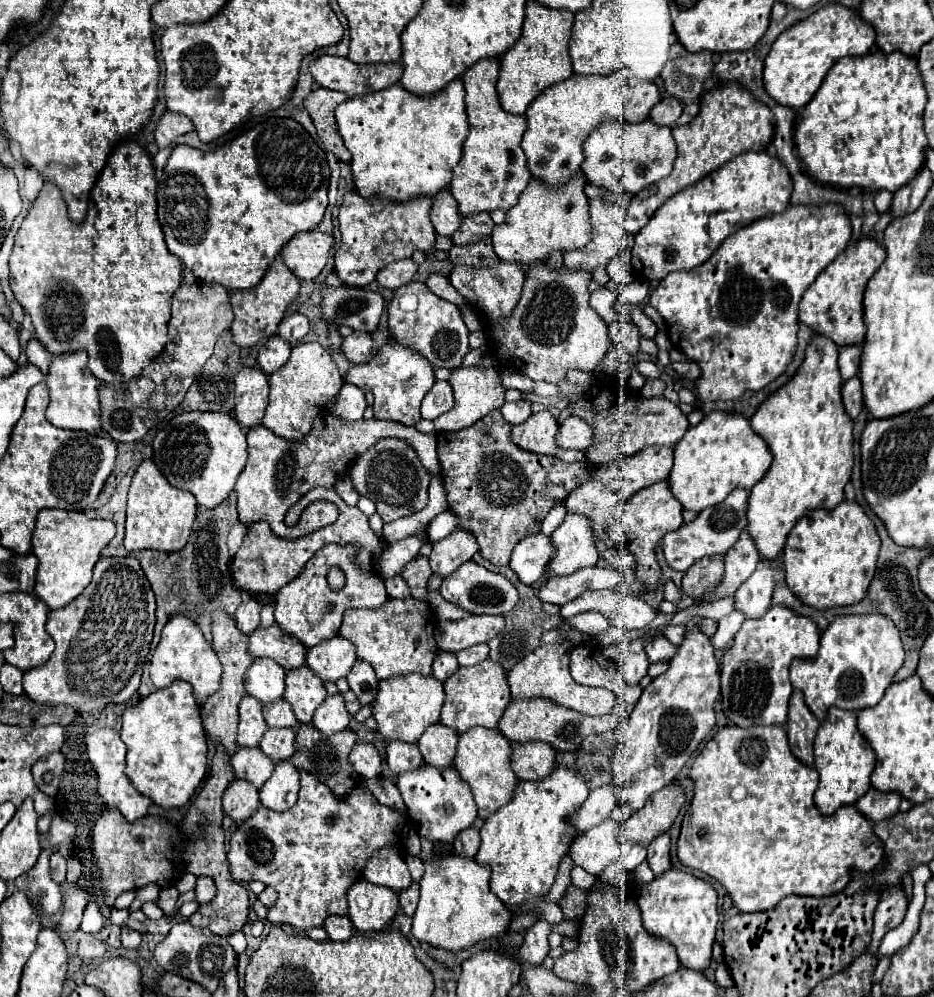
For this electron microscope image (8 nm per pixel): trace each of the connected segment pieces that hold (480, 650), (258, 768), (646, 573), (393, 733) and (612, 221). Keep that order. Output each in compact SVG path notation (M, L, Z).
M477 644L477 646L471 646L471 648L465 648L457 654L459 658L459 666L473 666L473 664L479 664L487 658L489 654L489 646L487 644Z
M239 748L231 756L231 766L235 778L251 782L255 788L261 788L273 774L275 764L259 748Z
M667 482L649 486L647 490L641 490L639 494L635 494L629 502L625 502L623 506L623 514L619 520L619 526L623 526L623 540L629 540L629 550L635 556L635 580L641 582L643 592L655 592L659 590L661 584L661 568L657 564L655 558L655 548L659 546L659 542L663 540L663 536L667 532L677 530L683 524L683 516L681 516L683 508L681 504L675 500L675 496L671 494Z
M407 674L407 678L391 678L381 682L377 698L373 702L373 718L377 720L377 736L385 738L385 742L401 740L401 742L417 742L427 726L439 722L439 712L445 700L443 682L435 676L421 676L421 674Z
M595 198L589 200L589 218L591 242L579 250L563 254L567 270L581 268L593 272L597 266L607 268L609 262L627 246L627 234L623 230L625 208Z

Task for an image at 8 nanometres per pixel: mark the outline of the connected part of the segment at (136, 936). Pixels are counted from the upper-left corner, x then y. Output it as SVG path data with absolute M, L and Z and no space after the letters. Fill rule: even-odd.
M127 926L121 928L121 944L123 944L125 948L137 948L139 942L141 942L141 934L139 934L137 930L127 928Z

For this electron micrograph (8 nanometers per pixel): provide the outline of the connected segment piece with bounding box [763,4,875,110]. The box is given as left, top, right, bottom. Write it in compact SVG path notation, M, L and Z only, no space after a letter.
M827 4L819 8L807 20L797 22L787 28L771 46L765 68L763 68L763 86L775 102L787 108L803 108L813 94L819 90L827 70L845 56L863 56L875 44L875 30L871 24L863 22L857 12L841 6Z

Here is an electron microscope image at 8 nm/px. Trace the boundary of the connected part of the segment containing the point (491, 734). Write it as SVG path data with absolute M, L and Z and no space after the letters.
M471 728L465 734L459 734L455 768L473 790L477 810L483 820L497 812L503 804L507 804L519 784L519 778L511 768L511 742L499 730Z

